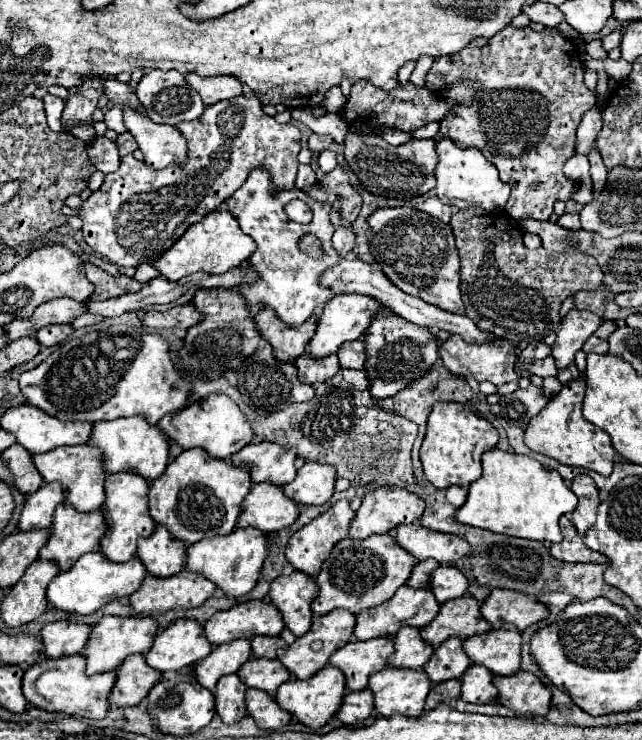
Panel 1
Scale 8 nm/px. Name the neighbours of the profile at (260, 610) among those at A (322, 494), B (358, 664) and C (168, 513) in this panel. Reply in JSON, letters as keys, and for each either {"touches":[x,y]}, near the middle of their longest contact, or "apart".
{"A":"apart","B":"apart","C":"apart"}

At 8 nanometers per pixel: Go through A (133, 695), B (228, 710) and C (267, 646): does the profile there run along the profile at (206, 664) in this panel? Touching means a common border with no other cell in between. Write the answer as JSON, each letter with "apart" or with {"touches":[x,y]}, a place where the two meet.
{"A":"apart","B":{"touches":[222,676]},"C":{"touches":[250,648]}}

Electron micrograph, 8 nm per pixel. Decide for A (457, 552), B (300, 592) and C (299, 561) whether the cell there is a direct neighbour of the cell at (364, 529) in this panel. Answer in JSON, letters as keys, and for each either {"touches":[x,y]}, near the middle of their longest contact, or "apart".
{"A":{"touches":[401,524]},"B":"apart","C":{"touches":[349,524]}}

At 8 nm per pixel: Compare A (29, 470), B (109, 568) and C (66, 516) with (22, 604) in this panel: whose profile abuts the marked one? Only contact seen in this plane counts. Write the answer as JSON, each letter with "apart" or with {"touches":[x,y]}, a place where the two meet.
{"A":"apart","B":{"touches":[46,589]},"C":{"touches":[50,562]}}

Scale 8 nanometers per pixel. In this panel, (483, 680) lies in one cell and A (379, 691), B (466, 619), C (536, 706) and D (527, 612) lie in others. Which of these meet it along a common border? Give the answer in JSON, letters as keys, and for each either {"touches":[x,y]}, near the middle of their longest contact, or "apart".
{"A":"apart","B":"apart","C":{"touches":[495,687]},"D":"apart"}

